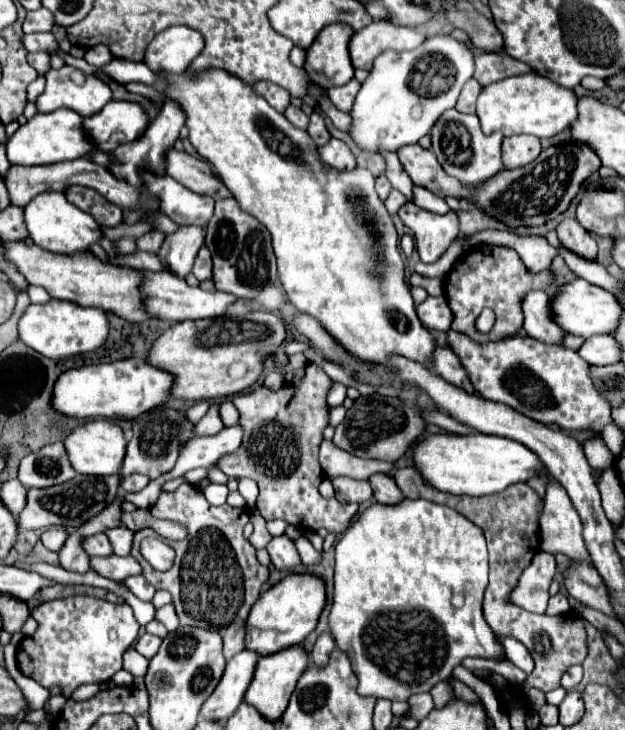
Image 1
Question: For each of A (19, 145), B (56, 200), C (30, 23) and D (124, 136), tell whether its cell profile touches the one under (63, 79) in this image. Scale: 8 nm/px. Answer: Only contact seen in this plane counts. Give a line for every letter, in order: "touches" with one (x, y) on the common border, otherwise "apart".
A: touches (63, 108)
B: apart
C: apart
D: touches (99, 111)

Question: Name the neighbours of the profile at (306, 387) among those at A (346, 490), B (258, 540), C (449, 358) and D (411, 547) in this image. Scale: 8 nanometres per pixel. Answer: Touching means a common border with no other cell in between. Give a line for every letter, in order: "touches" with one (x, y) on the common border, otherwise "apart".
A: touches (345, 502)
B: touches (260, 514)
C: apart
D: touches (348, 526)

